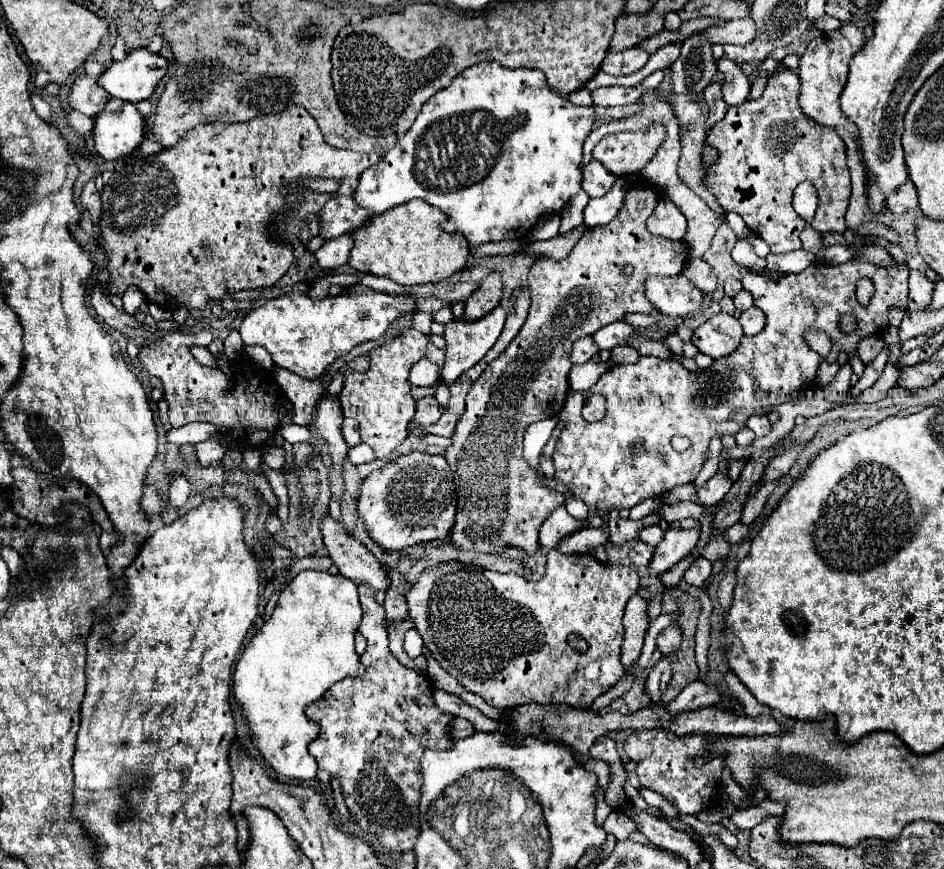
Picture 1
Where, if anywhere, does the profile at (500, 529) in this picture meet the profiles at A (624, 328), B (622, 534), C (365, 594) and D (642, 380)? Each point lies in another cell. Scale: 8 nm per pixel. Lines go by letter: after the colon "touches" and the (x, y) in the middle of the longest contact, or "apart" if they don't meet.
A: touches (607, 324)
B: apart
C: apart
D: touches (564, 403)

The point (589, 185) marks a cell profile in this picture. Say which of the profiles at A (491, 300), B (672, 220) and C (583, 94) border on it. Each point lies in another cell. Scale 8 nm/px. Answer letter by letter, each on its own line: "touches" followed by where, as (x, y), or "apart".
A: apart
B: apart
C: apart

